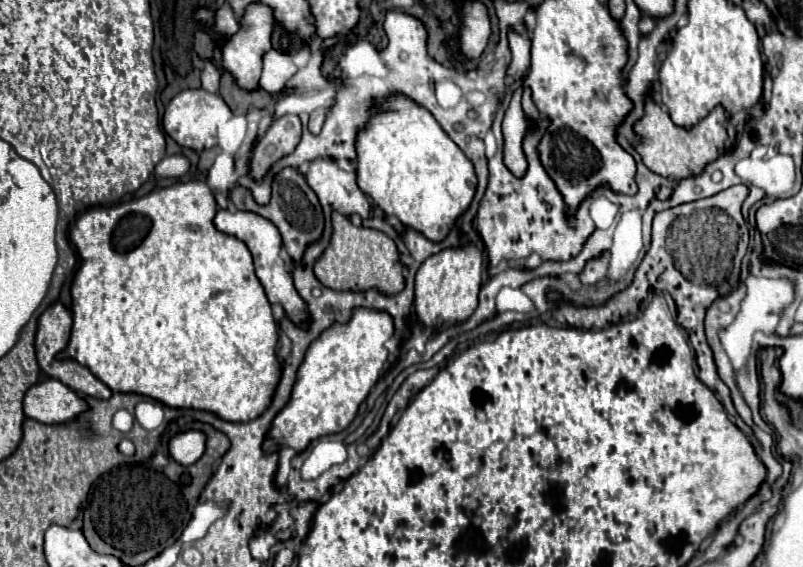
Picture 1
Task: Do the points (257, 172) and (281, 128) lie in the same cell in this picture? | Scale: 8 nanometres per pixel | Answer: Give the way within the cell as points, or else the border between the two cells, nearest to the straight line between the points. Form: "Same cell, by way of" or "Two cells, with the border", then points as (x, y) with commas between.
Same cell, by way of (261, 149)

